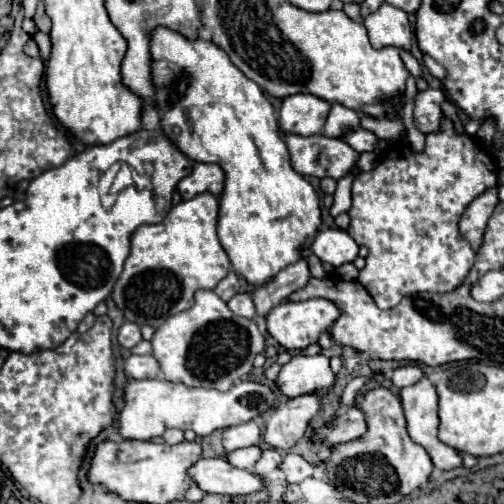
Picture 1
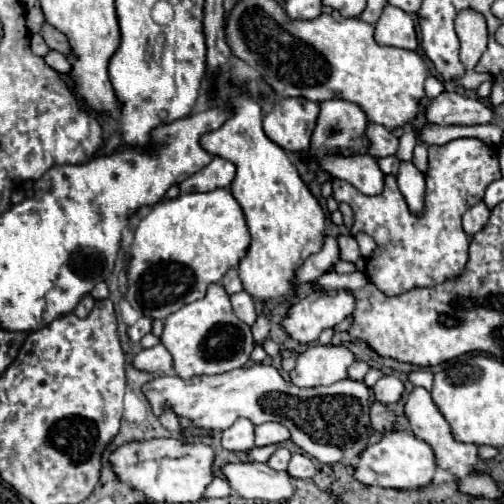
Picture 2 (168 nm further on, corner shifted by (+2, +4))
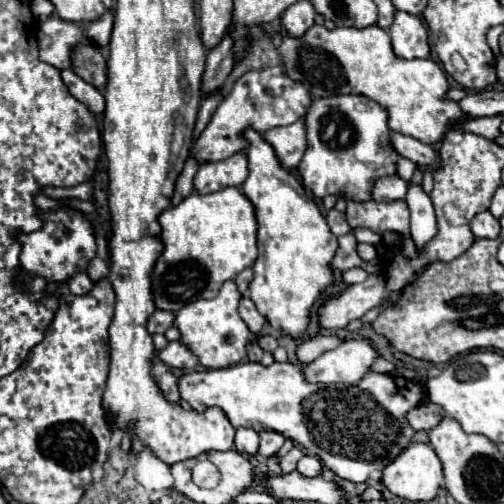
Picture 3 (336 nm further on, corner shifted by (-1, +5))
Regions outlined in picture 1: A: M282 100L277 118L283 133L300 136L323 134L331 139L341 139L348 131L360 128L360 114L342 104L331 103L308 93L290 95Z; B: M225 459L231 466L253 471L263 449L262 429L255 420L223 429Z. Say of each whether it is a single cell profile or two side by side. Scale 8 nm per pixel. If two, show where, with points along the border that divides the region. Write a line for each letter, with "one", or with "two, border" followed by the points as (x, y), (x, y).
A: two, border (332, 103), (324, 120), (322, 133)
B: two, border (261, 444), (238, 447), (226, 453)

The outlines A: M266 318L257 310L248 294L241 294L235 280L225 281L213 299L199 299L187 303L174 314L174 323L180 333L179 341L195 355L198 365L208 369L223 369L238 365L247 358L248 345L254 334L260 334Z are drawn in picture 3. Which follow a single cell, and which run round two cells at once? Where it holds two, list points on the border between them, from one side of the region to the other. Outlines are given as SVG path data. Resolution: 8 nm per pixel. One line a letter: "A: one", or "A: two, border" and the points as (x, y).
A: two, border (242, 294), (238, 300), (237, 312), (253, 334)

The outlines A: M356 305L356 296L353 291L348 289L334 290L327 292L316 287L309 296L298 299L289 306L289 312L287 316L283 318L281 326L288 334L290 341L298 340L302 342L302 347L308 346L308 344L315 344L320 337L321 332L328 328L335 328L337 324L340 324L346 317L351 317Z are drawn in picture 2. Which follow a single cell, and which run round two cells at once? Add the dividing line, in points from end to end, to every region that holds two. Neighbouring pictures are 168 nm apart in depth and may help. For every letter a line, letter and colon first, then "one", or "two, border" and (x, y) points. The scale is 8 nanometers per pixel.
A: one

